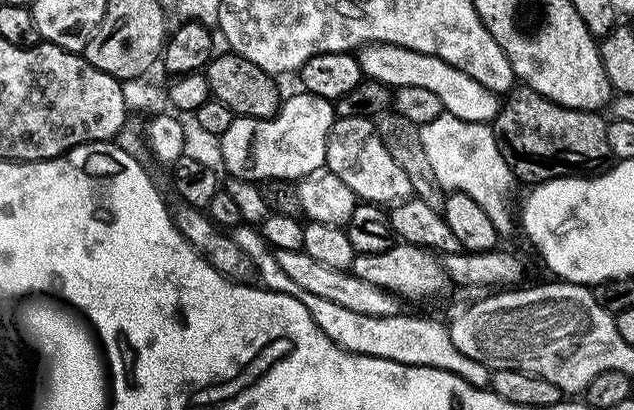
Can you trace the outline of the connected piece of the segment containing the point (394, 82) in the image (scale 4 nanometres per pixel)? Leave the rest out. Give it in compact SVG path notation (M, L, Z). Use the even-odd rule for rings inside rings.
M368 44L357 49L356 55L362 67L362 75L367 80L384 82L392 90L404 86L420 86L436 94L449 115L464 122L490 124L496 118L500 107L499 93L480 86L476 78L468 78L464 70L456 70L456 66L432 54L420 54L416 50L408 50L395 44Z

